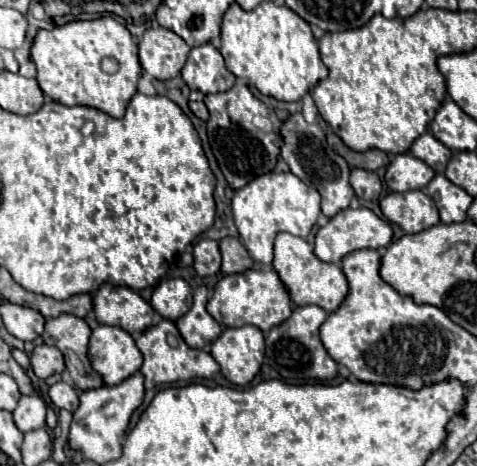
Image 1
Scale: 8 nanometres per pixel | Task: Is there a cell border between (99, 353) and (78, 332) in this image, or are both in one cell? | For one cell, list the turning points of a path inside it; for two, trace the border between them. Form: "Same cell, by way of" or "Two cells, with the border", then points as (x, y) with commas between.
Two cells, with the border (92, 326), (88, 358), (94, 370), (104, 379), (105, 385)

